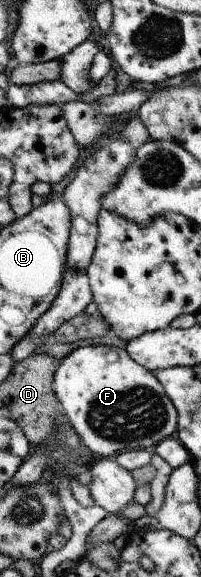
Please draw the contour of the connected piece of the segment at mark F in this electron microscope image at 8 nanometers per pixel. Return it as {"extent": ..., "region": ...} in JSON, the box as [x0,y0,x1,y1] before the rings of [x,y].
{"extent":[51,345,177,458],"region":[[[89,345],[73,350],[55,370],[51,387],[69,425],[73,426],[75,433],[81,437],[81,443],[91,454],[110,458],[121,452],[150,450],[153,445],[161,444],[163,439],[173,436],[173,431],[177,429],[177,411],[164,385],[153,372],[131,359],[126,349]]]}

